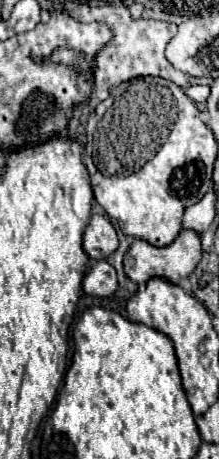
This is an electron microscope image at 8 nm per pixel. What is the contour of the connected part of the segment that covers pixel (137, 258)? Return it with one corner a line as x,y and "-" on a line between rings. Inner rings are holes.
183,229
179,237
167,247
153,247
147,241
137,239
125,255
125,273
137,285
147,283
149,279
155,279
155,277
167,279
169,283
179,283
183,277
189,277
195,271
201,257
203,257
203,249
201,249
199,233
193,229

